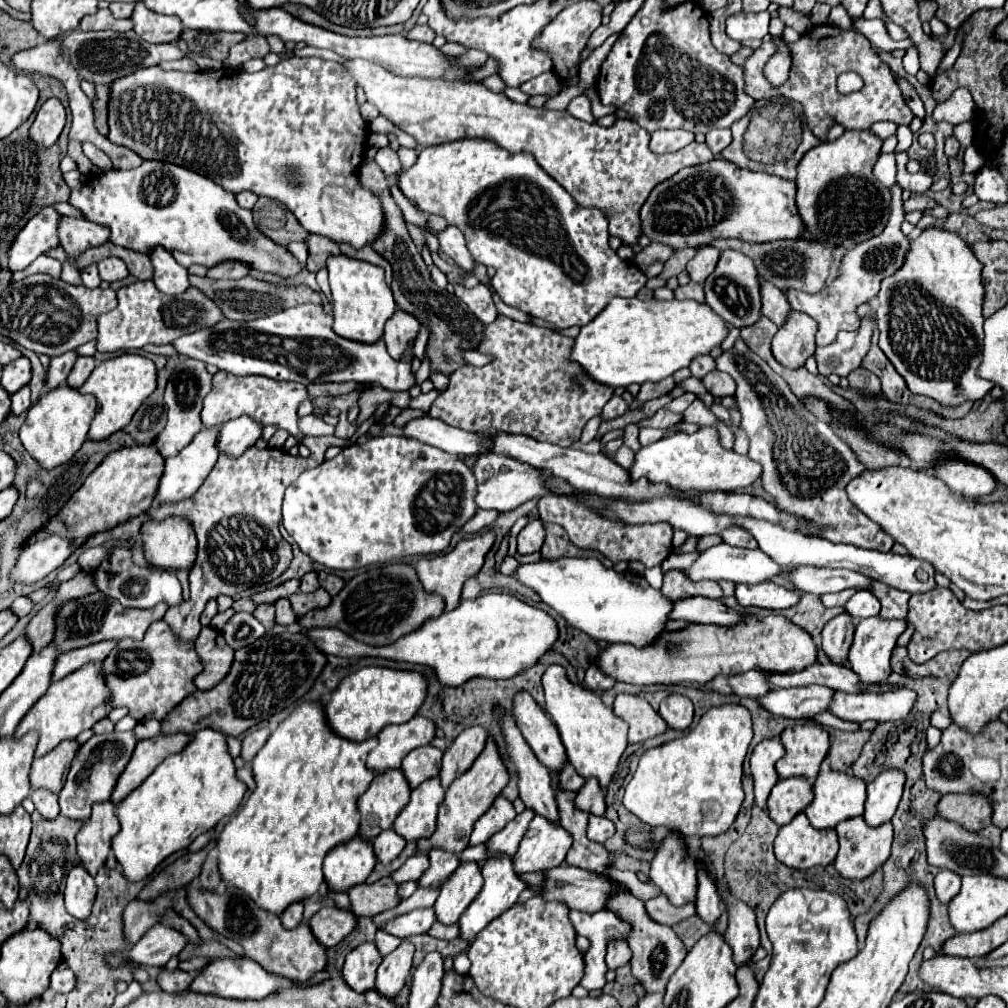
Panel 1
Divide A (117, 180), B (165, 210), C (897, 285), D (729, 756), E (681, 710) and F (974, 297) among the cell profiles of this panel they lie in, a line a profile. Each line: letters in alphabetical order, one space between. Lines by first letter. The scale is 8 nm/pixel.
A B
C F
D
E

